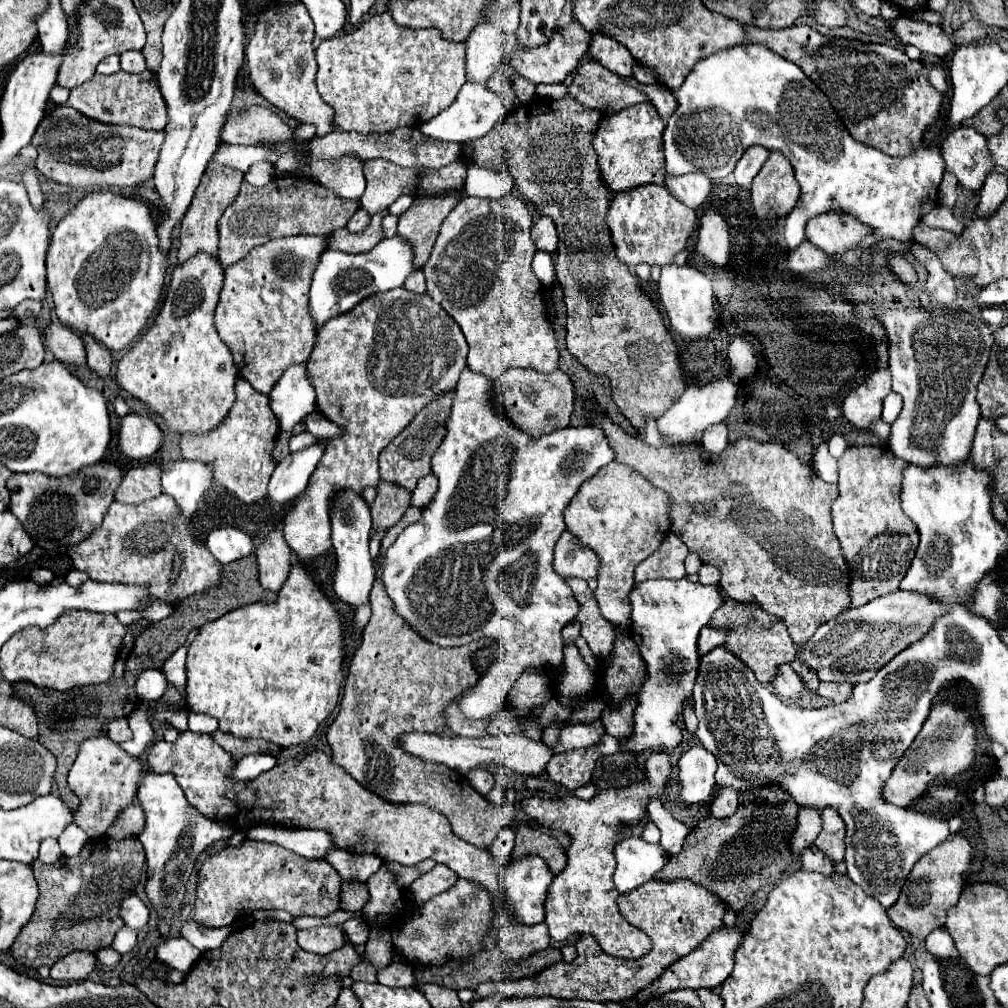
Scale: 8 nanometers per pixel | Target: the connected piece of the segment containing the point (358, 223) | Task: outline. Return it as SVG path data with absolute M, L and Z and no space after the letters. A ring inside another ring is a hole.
M359 208L355 214L353 214L353 218L349 220L349 224L347 224L347 230L349 232L363 232L365 228L367 228L367 224L369 224L369 220L371 220L371 216L363 210L363 208Z

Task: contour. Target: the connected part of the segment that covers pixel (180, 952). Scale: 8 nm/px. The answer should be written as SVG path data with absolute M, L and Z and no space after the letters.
M171 936L169 940L161 942L157 948L157 958L181 972L189 972L199 960L199 956L201 952L193 948L187 940L181 940L179 936Z

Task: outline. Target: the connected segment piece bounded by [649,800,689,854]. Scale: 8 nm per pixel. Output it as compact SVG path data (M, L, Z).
M651 800L649 802L649 818L661 830L661 842L659 844L669 854L679 854L681 848L683 848L683 840L689 834L689 830L685 828L685 824L681 824L679 820L675 820L669 814L669 810L665 810L665 806L659 800Z

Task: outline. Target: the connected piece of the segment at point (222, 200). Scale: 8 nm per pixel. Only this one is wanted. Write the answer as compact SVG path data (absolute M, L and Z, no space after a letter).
M209 162L207 170L201 178L201 184L193 196L193 202L187 210L187 214L181 220L181 246L179 246L179 264L187 262L191 256L199 252L207 252L209 256L217 254L217 220L221 218L221 212L235 202L235 196L239 194L239 186L243 182L243 172L233 170L223 164Z

